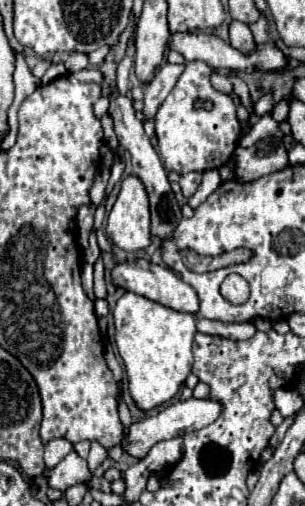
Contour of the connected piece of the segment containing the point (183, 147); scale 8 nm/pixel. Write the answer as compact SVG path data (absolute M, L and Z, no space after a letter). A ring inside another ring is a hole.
M195 60L195 62L187 62L185 64L185 70L183 74L179 76L175 88L171 90L171 94L165 98L165 102L161 104L157 116L155 116L155 134L157 134L157 142L159 142L159 156L165 164L167 170L173 170L177 174L189 174L189 172L205 172L207 168L213 170L213 168L221 168L229 162L229 158L233 156L237 144L239 144L239 138L241 138L241 124L235 116L235 104L233 104L233 98L215 90L209 82L209 76L211 76L213 68L207 66L205 62L201 60ZM201 100L201 102L211 102L213 106L209 110L205 108L195 108L193 104Z

